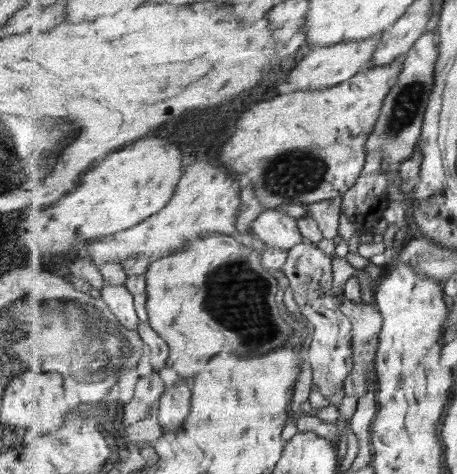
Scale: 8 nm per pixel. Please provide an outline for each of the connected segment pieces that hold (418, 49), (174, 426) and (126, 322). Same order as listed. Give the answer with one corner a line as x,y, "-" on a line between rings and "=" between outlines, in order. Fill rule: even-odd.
426,31
402,58
404,66
399,80
385,99
379,120
366,144
368,154
373,154
381,148
385,165
408,161
415,154
417,144
421,140
425,111
428,110
430,97
436,85
436,66
440,58
440,46
435,42
435,33
=
183,378
163,393
157,407
165,433
179,431
181,422
187,420
192,409
192,394
191,381
=
104,282
101,288
101,298
108,306
116,320
126,329
137,332
140,318
135,308
135,300
131,291
123,286
113,286

